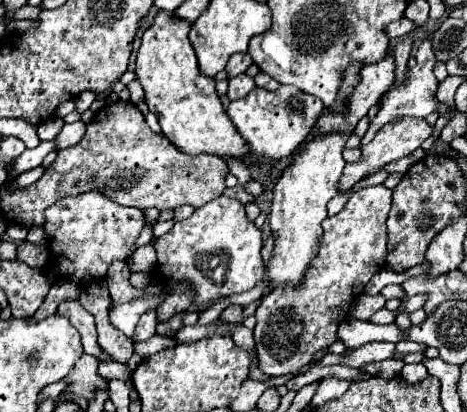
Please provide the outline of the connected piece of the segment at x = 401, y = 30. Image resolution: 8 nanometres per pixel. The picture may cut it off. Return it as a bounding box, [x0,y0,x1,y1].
[387,18,415,38]

